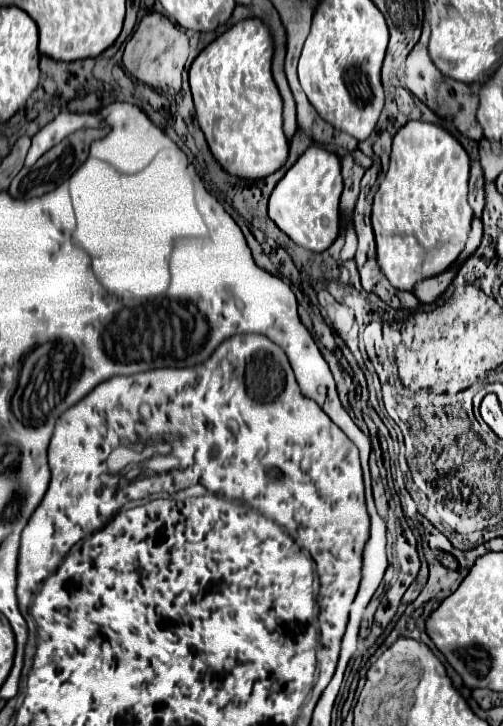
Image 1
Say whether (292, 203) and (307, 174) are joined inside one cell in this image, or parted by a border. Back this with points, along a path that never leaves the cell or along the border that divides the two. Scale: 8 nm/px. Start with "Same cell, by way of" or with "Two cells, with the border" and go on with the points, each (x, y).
Same cell, by way of (307, 189)

